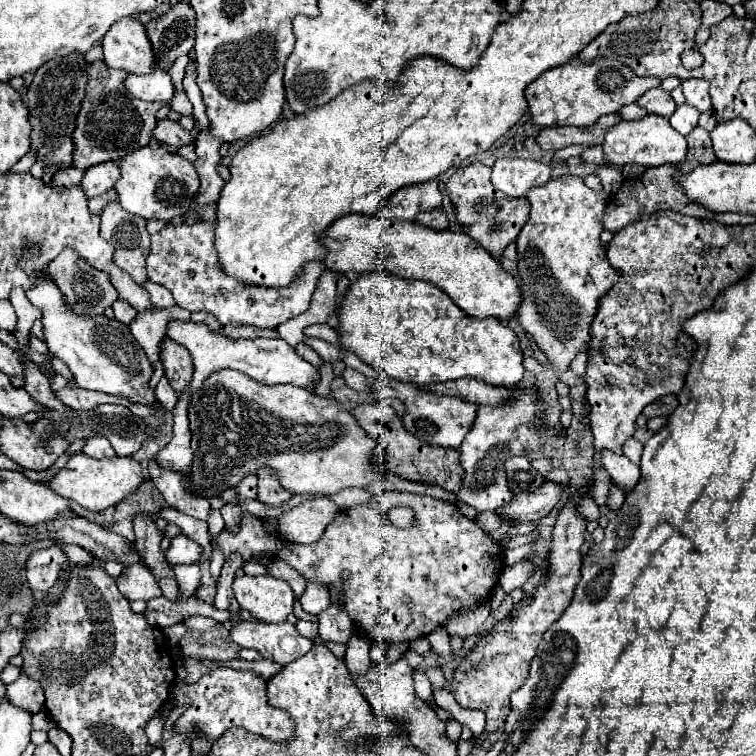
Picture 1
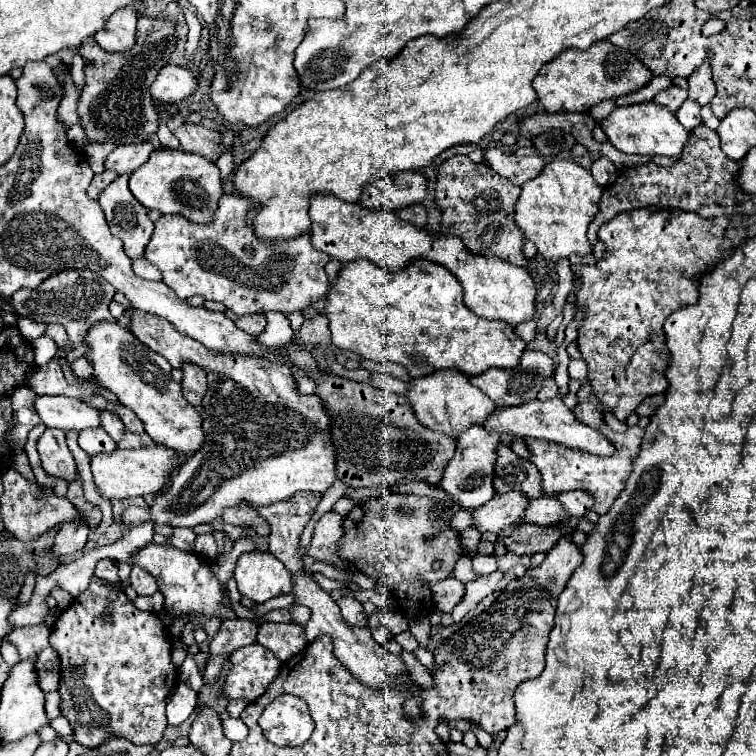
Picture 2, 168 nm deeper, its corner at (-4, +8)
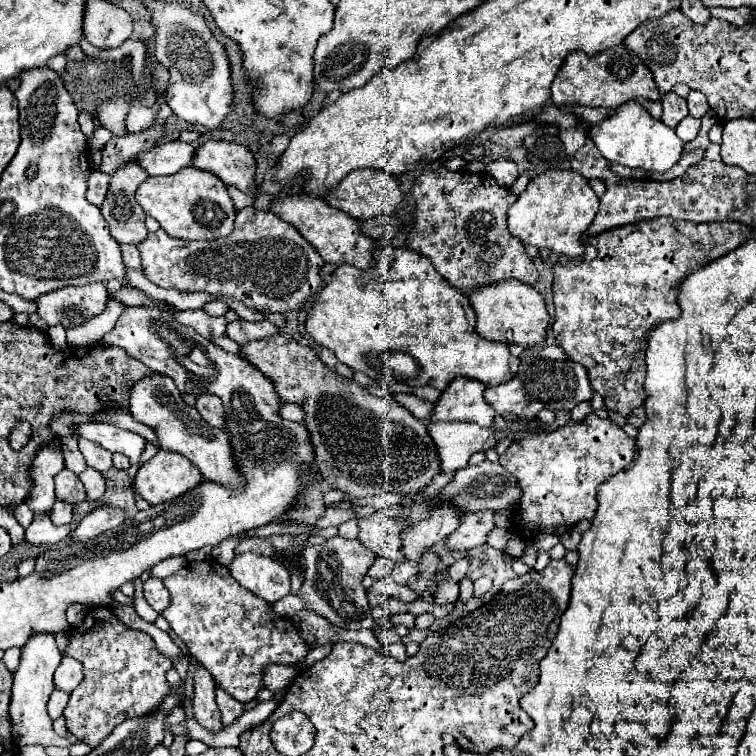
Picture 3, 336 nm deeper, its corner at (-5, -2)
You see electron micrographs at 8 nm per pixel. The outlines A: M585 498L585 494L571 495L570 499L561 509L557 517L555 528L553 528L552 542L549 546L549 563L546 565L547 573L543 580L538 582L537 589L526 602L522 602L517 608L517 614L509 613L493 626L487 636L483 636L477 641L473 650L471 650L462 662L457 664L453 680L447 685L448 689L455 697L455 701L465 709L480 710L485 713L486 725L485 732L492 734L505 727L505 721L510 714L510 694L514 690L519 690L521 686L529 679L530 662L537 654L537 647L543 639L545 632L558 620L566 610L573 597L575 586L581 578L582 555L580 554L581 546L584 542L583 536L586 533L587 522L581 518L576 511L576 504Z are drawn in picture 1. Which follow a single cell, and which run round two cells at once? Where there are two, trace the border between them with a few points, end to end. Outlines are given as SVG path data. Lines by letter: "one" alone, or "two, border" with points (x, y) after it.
A: one

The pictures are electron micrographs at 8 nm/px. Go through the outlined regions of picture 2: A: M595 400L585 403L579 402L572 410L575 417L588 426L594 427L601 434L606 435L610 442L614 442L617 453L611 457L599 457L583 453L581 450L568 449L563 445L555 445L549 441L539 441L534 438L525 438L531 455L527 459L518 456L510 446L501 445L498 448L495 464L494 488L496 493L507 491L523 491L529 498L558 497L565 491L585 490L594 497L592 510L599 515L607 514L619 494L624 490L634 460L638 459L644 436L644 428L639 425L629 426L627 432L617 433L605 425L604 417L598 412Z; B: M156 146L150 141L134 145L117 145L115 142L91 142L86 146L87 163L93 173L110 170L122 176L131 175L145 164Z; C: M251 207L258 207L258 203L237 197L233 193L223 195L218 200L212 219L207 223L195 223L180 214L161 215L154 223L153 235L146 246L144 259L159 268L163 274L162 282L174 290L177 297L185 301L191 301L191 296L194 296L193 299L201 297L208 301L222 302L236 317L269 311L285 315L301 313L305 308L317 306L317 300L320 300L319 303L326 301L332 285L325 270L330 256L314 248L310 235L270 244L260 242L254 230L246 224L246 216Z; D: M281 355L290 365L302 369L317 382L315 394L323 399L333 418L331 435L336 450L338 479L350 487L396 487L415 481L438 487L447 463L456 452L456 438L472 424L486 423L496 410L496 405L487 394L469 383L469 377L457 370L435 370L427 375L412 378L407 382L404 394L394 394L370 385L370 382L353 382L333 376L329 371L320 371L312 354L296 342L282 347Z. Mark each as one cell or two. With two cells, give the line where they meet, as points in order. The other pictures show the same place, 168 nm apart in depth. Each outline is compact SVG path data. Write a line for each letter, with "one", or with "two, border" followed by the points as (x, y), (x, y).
A: two, border (527, 460), (536, 467), (541, 475), (542, 490), (546, 496)
B: two, border (118, 145), (104, 159), (104, 170)
C: one
D: two, border (401, 396), (407, 400), (414, 416), (421, 424), (436, 432), (446, 433), (455, 439)

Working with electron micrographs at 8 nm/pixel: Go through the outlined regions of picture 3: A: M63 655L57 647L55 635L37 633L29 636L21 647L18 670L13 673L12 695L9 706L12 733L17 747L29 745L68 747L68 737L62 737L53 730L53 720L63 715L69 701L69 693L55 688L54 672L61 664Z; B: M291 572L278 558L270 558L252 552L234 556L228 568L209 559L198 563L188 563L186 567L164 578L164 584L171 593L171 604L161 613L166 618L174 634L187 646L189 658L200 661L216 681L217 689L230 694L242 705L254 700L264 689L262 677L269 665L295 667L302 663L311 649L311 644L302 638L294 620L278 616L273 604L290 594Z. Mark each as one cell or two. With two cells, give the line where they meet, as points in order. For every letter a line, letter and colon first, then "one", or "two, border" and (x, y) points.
A: two, border (55, 689), (49, 694), (46, 702), (46, 711), (52, 720)
B: two, border (228, 568), (229, 573), (244, 587), (272, 604)

